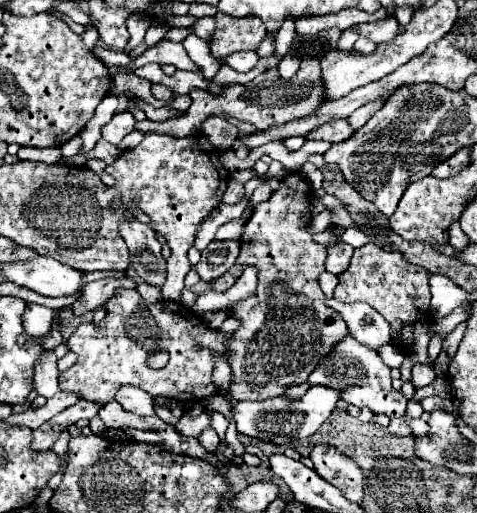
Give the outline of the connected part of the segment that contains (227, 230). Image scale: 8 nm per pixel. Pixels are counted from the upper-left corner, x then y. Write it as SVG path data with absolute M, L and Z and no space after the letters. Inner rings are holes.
M234 219L216 231L216 239L240 239L242 231L244 231L244 221Z

